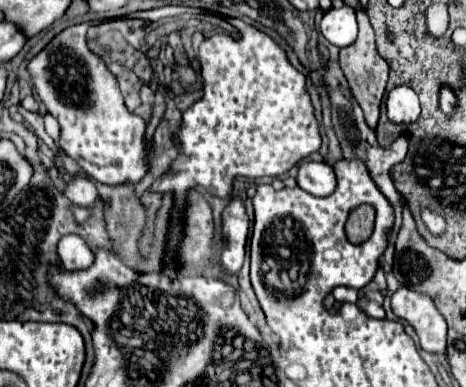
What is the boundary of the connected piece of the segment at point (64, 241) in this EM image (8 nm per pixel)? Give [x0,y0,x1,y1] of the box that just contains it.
[57,233,93,271]

